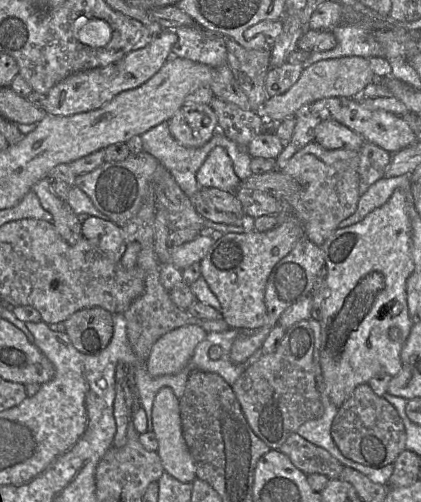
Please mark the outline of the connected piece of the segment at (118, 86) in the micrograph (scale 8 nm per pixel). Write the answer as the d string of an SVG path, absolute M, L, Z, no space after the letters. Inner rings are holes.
M162 29L156 32L152 41L144 48L127 54L122 60L105 67L94 68L70 75L53 86L46 94L46 114L71 116L98 109L120 93L140 87L154 76L172 57L172 48L178 37L174 30Z

